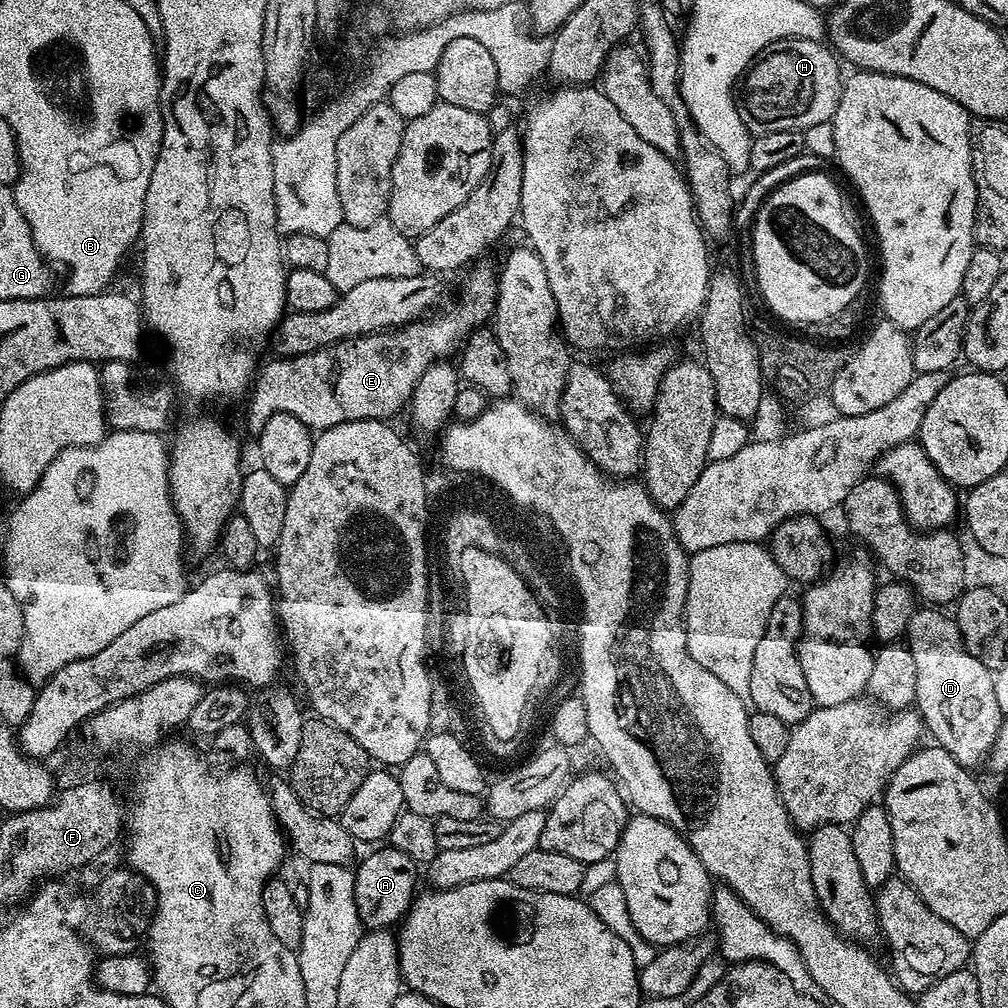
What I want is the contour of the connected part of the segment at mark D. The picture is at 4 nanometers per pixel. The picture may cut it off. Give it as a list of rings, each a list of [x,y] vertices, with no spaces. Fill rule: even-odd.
[[[936,606],[917,607],[916,613],[910,618],[910,626],[906,633],[906,646],[911,650],[918,670],[918,686],[916,687],[915,711],[920,713],[924,727],[930,733],[937,745],[945,748],[964,768],[976,770],[980,763],[987,761],[996,745],[1002,713],[998,706],[998,698],[994,695],[996,677],[993,669],[982,666],[970,650],[966,650],[964,639],[955,619],[948,616],[947,611]]]

